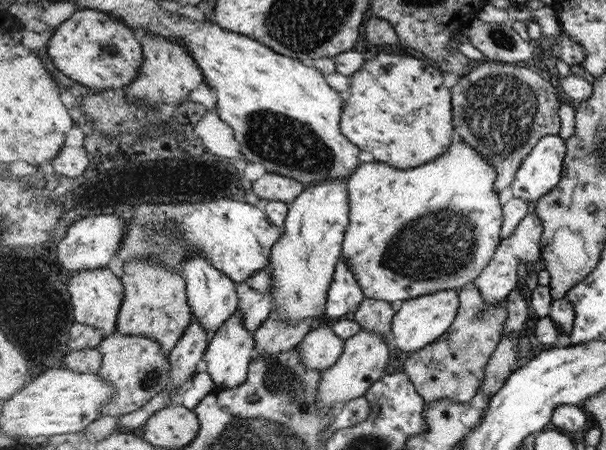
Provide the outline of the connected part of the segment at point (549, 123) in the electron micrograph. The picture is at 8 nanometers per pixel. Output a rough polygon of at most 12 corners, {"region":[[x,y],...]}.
{"region":[[485,60],[452,91],[456,137],[513,183],[562,128],[556,87]]}

